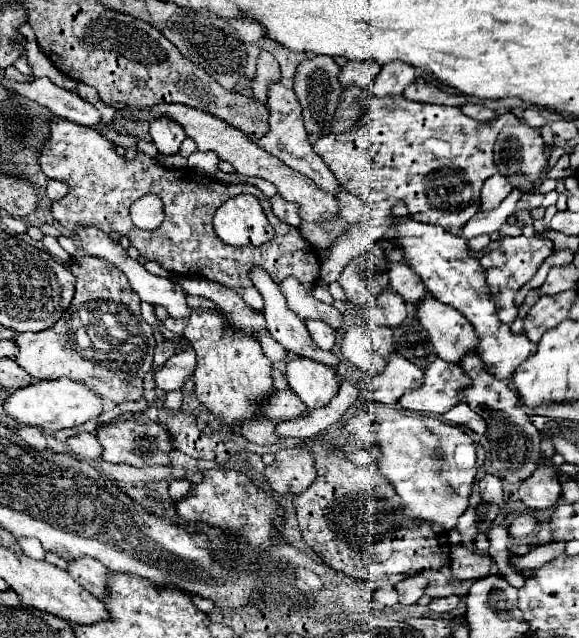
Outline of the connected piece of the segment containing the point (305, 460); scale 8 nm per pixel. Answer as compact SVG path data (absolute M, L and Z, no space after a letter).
M287 446L277 452L273 464L265 466L263 470L265 480L269 482L271 490L277 494L301 494L305 492L315 480L315 464L313 456L309 456L307 448L301 446Z

